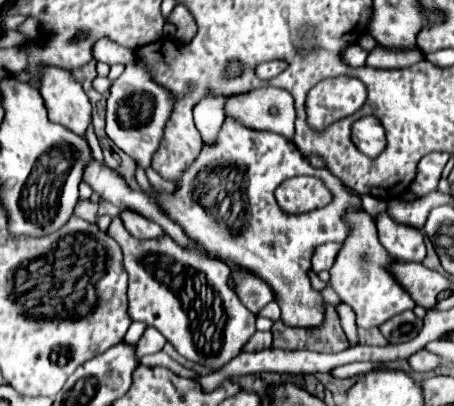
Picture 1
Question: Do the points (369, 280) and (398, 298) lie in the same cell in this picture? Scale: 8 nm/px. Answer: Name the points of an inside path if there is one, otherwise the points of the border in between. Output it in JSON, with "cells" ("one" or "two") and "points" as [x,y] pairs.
{"cells":"one","points":[[379,298]]}

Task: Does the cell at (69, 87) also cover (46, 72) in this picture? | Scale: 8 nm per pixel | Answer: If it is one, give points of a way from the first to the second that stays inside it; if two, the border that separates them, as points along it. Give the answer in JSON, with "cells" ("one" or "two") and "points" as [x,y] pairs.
{"cells":"one","points":[[58,78]]}

